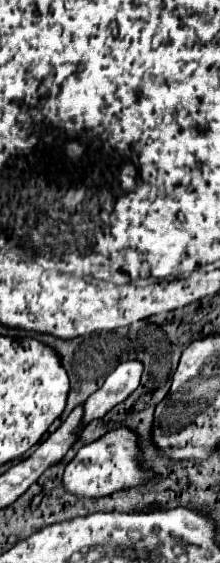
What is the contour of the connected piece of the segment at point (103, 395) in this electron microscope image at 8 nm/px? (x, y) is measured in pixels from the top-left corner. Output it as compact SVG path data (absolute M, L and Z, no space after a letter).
M123 362L119 364L111 374L109 378L105 380L105 384L95 392L91 394L87 400L85 400L85 410L83 410L83 418L81 418L81 424L77 428L77 434L83 432L83 428L91 422L91 420L97 420L97 418L103 418L113 406L121 404L137 386L139 386L139 380L141 380L141 372L143 372L143 366L141 362Z

